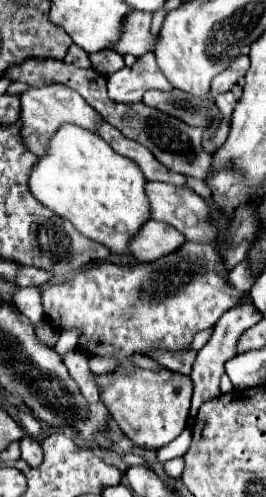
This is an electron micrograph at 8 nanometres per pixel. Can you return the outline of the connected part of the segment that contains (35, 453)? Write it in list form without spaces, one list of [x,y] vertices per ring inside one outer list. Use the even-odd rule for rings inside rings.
[[[24,435],[20,439],[20,449],[22,449],[22,459],[30,465],[30,467],[38,467],[42,461],[42,447],[36,439],[32,439],[30,435]]]

